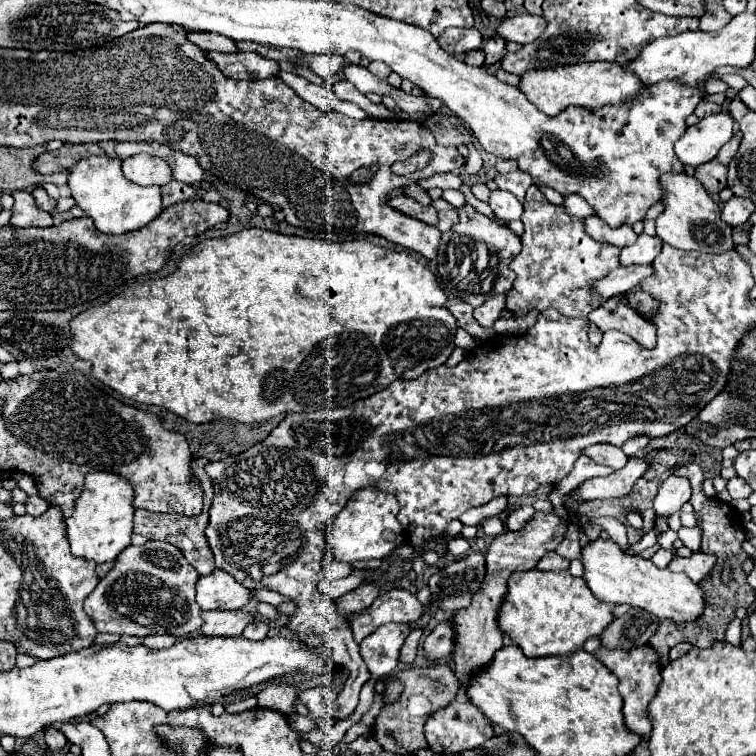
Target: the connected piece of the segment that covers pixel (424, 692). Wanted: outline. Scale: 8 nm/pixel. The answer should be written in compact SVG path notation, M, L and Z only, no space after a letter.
M426 665L426 667L406 667L400 671L398 677L404 683L404 691L400 699L392 705L384 705L382 713L378 715L372 731L374 739L388 751L388 753L400 753L400 755L414 755L418 749L426 749L426 737L424 737L424 723L428 715L438 711L440 707L446 707L460 687L454 671L450 665Z

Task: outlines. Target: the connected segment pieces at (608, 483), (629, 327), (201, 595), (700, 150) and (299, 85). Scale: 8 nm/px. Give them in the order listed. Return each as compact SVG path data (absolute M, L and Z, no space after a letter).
M636 457L630 459L622 469L612 471L606 477L596 477L590 481L584 481L576 491L572 491L572 497L568 503L582 503L588 499L614 499L614 497L624 497L630 493L634 481L644 475L648 469L646 459Z
M618 297L608 299L604 305L588 313L588 319L600 329L600 331L622 331L630 335L634 341L638 341L644 349L656 347L656 327L646 321L642 315L636 315L626 303L624 297L618 301Z
M214 569L210 575L202 575L196 583L196 601L208 609L242 609L250 601L250 591L240 585L230 573Z
M716 113L700 119L698 125L688 127L686 133L676 141L676 157L684 165L698 167L712 161L720 147L734 135L734 119L728 113Z
M280 71L278 77L284 83L288 83L304 101L316 105L322 111L338 111L338 113L344 113L344 115L354 117L354 119L366 119L368 117L358 105L338 99L334 95L334 91L330 87L326 87L326 85L308 83L306 79L302 79L302 77L298 77L296 73L290 73L290 71Z

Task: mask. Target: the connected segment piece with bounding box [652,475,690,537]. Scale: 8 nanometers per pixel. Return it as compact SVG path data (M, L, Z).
M670 475L658 495L652 501L654 507L654 515L656 515L656 523L654 523L654 531L656 537L660 537L660 533L668 531L668 517L672 517L676 511L680 511L680 507L690 499L690 483L686 479L680 479L676 475Z

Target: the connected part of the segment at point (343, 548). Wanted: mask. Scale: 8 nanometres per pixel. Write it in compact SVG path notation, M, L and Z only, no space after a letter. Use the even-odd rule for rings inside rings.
M362 487L358 489L344 509L334 517L330 529L328 529L328 545L330 551L346 561L362 561L362 559L382 559L388 553L392 553L396 547L404 543L404 529L396 519L398 513L398 501L392 493L380 491L376 487Z

